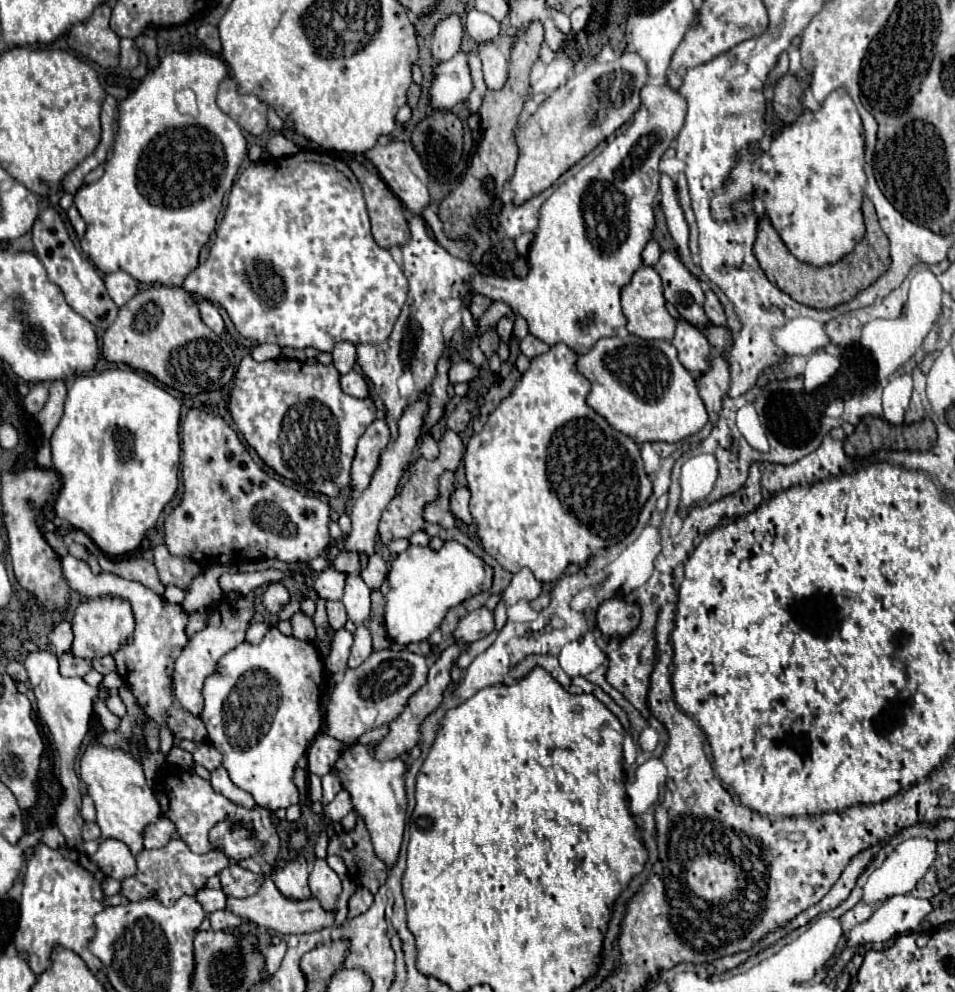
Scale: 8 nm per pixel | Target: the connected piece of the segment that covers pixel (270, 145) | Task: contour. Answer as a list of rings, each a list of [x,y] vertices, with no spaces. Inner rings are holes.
[[[275,134],[273,138],[269,138],[265,150],[267,150],[273,158],[283,158],[283,156],[291,156],[291,154],[300,152],[300,149],[295,146],[293,142],[289,142],[283,134]]]

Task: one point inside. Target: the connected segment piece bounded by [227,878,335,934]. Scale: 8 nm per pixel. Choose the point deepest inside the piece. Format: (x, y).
(268, 907)

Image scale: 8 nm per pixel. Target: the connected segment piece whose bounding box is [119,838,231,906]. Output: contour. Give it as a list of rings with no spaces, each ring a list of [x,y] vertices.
[[[171,838],[163,848],[159,850],[145,850],[143,852],[145,860],[139,860],[137,856],[137,872],[135,876],[129,876],[127,880],[121,882],[121,896],[125,896],[127,900],[135,902],[135,900],[143,900],[149,894],[157,894],[161,898],[161,902],[173,904],[175,900],[179,900],[181,896],[195,896],[197,890],[201,890],[207,882],[207,878],[211,878],[213,874],[219,874],[223,868],[227,868],[231,864],[231,860],[227,860],[227,856],[223,856],[223,852],[211,852],[211,854],[193,854],[189,850],[189,846],[181,840],[181,838]]]

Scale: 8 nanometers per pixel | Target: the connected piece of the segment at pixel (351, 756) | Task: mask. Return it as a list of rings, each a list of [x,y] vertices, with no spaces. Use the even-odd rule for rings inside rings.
[[[351,744],[347,746],[339,760],[335,762],[333,772],[339,776],[343,788],[351,796],[353,810],[363,818],[365,828],[371,836],[371,842],[375,846],[375,854],[391,868],[397,860],[403,830],[405,830],[405,816],[407,816],[407,798],[405,798],[405,786],[403,786],[403,774],[407,766],[395,758],[395,760],[375,760],[369,744]]]

